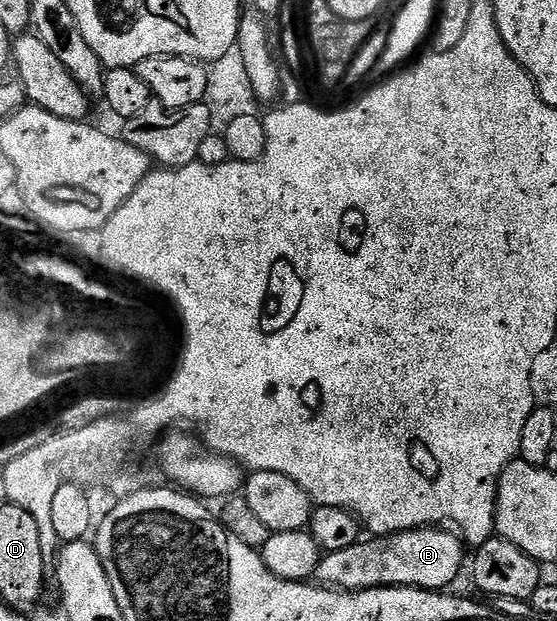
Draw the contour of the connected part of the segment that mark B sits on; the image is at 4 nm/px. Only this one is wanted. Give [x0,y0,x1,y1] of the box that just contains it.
[314,527,468,592]

